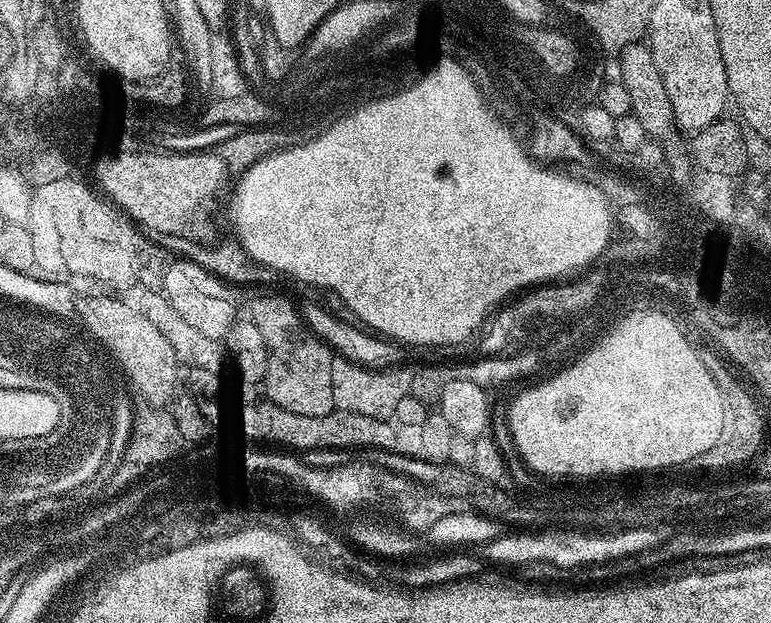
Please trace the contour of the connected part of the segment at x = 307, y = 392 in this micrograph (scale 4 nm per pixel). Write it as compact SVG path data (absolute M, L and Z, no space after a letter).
M274 294L274 302L278 304L278 336L274 332L262 330L262 338L266 338L268 347L268 372L262 381L262 387L268 391L267 399L282 406L284 410L294 410L294 414L306 414L310 418L330 414L336 408L334 390L330 390L334 354L326 354L328 344L305 324L304 317L295 303L291 304L284 294Z

